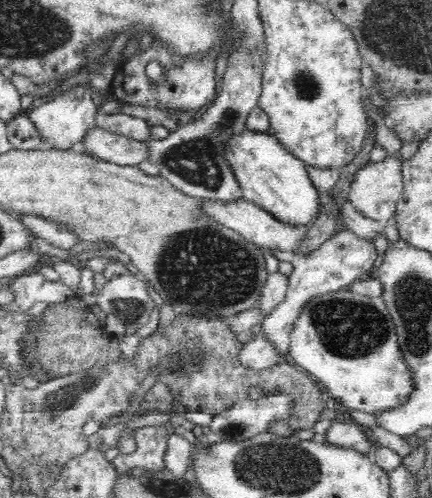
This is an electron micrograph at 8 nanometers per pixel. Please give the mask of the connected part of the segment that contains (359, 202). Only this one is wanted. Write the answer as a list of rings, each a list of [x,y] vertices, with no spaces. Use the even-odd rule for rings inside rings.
[[[400,153],[388,154],[384,160],[365,164],[362,168],[356,170],[350,188],[348,188],[348,197],[352,204],[366,216],[378,222],[390,220],[396,214],[397,202],[405,187],[402,172],[404,161]]]

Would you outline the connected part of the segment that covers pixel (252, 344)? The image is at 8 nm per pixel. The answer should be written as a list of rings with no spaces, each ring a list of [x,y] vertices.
[[[260,330],[245,343],[240,355],[242,364],[254,369],[268,368],[287,359],[287,355],[277,348],[275,342]]]

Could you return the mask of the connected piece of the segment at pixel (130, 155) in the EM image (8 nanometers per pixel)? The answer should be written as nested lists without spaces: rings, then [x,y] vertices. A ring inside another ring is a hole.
[[[92,124],[92,128],[86,130],[78,150],[120,166],[138,165],[145,160],[148,152],[143,141],[100,128],[97,124]]]

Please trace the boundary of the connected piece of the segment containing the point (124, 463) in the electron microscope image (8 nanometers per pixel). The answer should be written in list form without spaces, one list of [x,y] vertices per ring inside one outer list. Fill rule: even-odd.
[[[165,426],[145,427],[128,430],[128,438],[134,442],[135,450],[129,454],[119,454],[111,462],[117,472],[131,474],[134,468],[140,467],[144,471],[158,471],[164,469],[164,456],[169,432]]]

